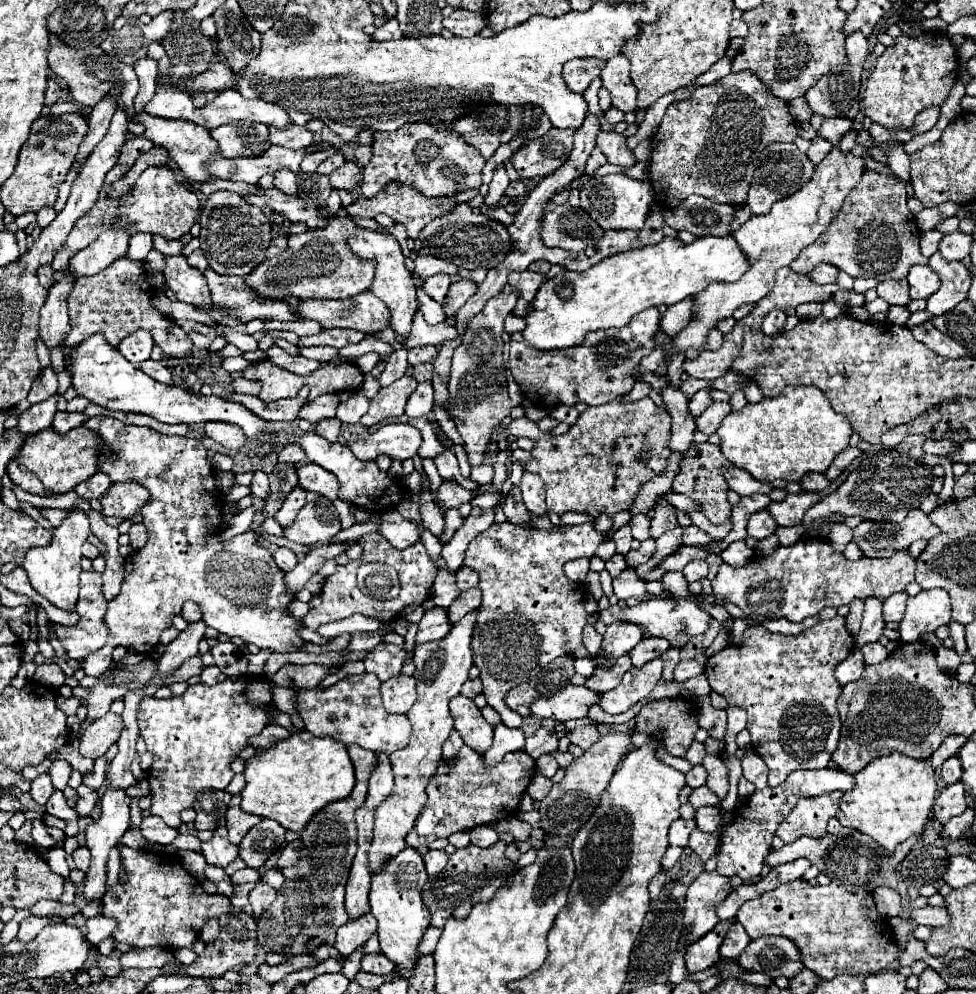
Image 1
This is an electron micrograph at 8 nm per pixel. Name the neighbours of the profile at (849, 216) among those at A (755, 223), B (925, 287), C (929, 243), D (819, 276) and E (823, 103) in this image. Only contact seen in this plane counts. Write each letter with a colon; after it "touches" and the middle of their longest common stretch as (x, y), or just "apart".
A: touches (843, 201)
B: touches (914, 265)
C: touches (919, 248)
D: touches (824, 262)
E: apart

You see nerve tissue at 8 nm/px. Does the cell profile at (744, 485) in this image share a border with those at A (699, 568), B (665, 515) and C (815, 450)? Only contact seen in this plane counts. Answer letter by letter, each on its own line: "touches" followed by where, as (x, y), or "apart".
A: apart
B: apart
C: touches (751, 474)

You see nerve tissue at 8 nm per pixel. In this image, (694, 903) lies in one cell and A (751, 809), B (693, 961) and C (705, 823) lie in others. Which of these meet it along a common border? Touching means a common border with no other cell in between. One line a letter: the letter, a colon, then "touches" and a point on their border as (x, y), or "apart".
A: touches (721, 874)
B: touches (707, 932)
C: apart

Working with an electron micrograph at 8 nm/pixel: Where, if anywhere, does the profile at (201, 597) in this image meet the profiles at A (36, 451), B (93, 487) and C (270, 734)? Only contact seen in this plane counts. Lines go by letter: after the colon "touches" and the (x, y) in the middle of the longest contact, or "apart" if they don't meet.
A: touches (98, 438)
B: touches (107, 475)
C: apart

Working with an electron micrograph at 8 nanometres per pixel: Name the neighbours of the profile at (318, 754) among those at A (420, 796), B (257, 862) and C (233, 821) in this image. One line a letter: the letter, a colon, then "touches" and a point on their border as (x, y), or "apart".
A: apart
B: touches (279, 823)
C: touches (246, 811)

